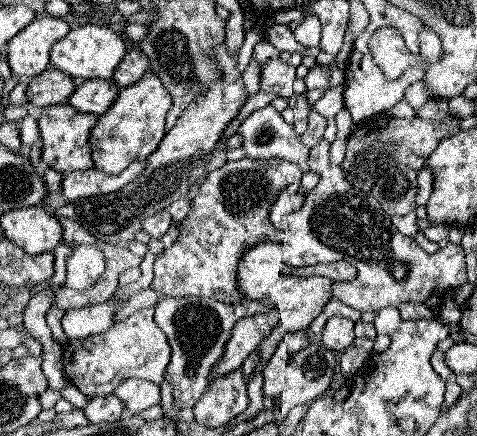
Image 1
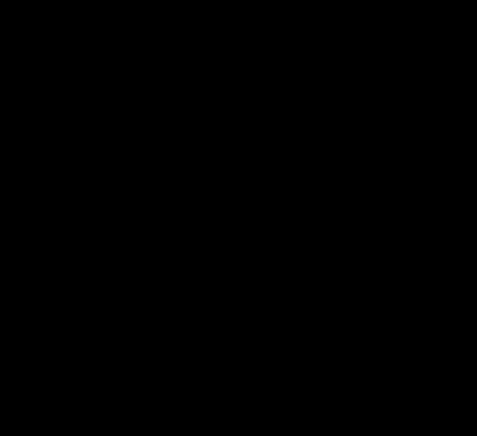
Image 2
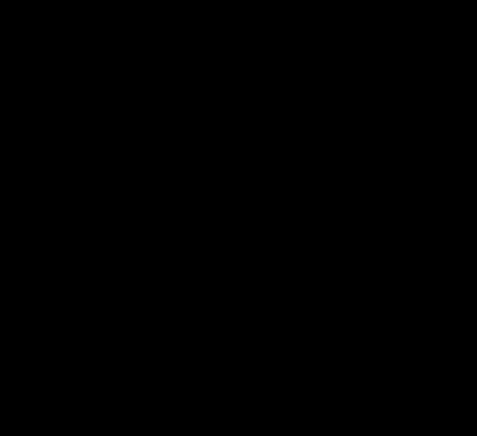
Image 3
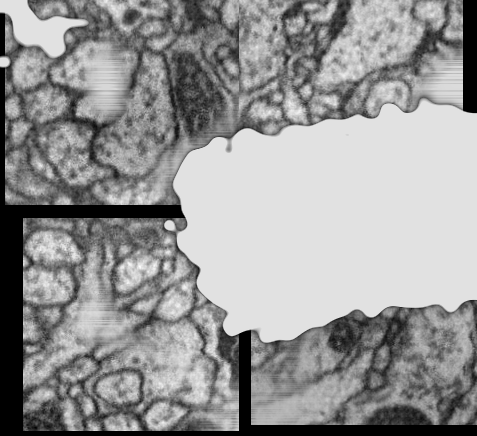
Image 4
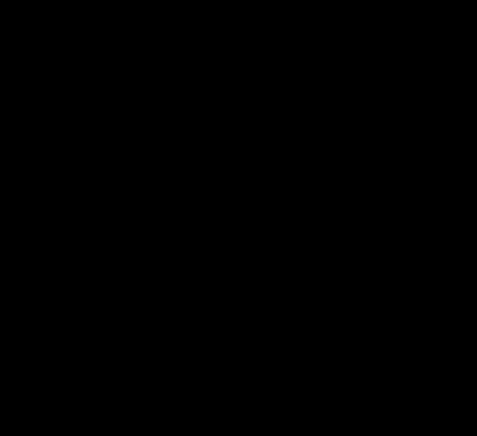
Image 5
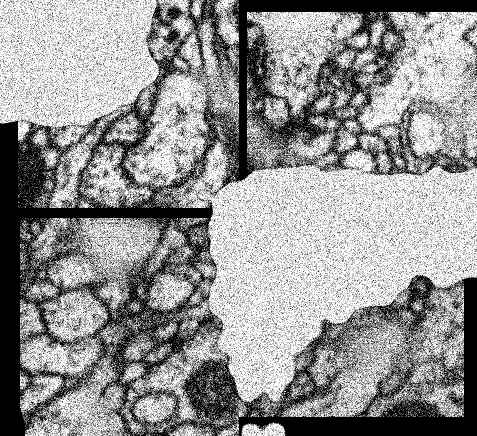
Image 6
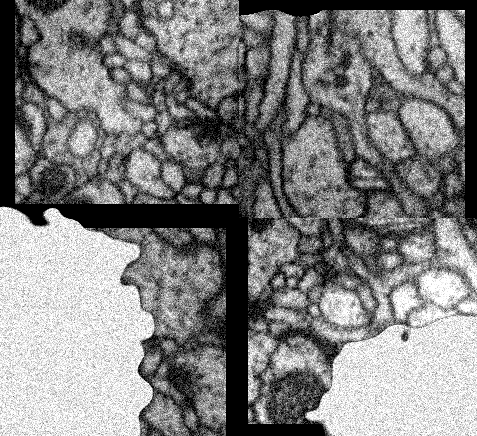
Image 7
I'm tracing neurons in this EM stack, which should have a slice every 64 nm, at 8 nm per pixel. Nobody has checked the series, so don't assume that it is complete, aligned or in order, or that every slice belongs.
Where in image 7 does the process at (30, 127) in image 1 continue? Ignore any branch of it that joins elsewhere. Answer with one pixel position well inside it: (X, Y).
(416, 246)

